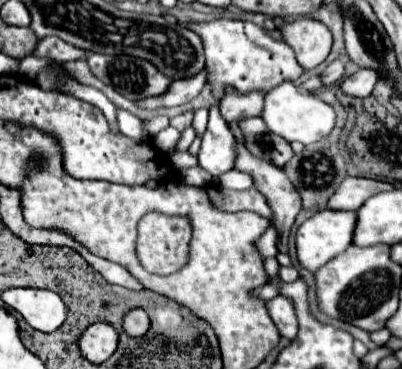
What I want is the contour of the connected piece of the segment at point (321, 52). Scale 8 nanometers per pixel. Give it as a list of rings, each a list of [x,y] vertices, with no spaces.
[[[299,18],[281,26],[285,42],[295,50],[303,70],[317,68],[331,50],[331,32],[317,20]]]

